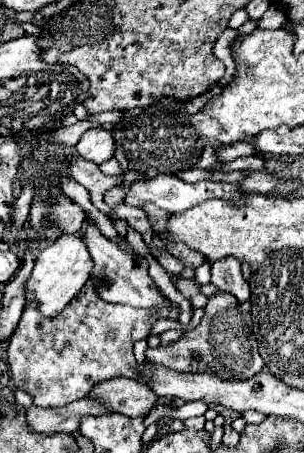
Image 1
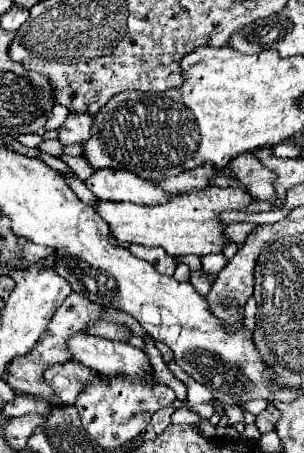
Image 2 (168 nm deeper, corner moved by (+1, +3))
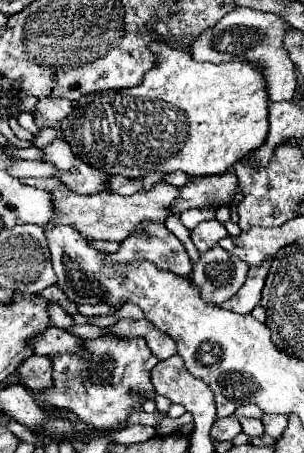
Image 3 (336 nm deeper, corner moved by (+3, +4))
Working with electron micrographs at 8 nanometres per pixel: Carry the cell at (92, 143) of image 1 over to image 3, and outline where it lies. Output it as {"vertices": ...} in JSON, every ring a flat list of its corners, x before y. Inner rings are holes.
{"vertices":[[40,99,36,105,36,125,40,129,60,129,62,121,72,113,72,103,68,99]]}

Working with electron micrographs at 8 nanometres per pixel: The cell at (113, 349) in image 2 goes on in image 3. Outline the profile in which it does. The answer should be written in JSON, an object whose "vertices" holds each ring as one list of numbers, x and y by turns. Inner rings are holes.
{"vertices":[[50,325,44,333,40,333,38,337,32,337,28,341,34,349,36,355,58,355,58,353,78,353,78,349,82,349,82,341,80,337,72,335,66,329,58,329,54,325]]}

